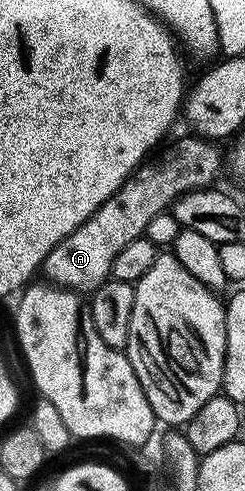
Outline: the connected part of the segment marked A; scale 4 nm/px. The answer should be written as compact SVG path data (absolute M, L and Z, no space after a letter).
M188 136L175 142L170 149L162 148L156 155L142 161L139 168L125 180L123 187L115 191L115 195L111 195L111 199L107 199L107 203L103 203L103 207L99 207L99 211L87 219L87 223L75 227L75 231L71 231L63 243L54 247L43 266L46 282L74 291L98 289L110 280L115 255L119 255L127 243L142 237L147 223L151 223L155 215L166 212L181 194L208 189L216 182L213 180L220 175L221 169L223 173L222 146L204 137Z

